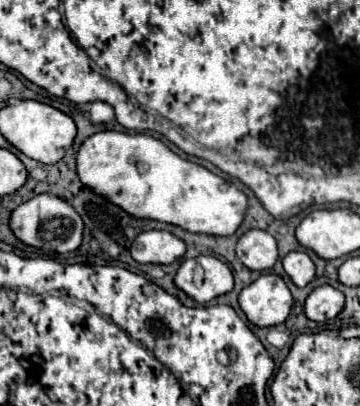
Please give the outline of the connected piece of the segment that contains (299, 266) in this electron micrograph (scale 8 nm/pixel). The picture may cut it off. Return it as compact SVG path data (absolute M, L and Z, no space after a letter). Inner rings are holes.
M289 252L283 258L283 268L299 288L307 286L315 276L315 264L307 256L307 252Z

